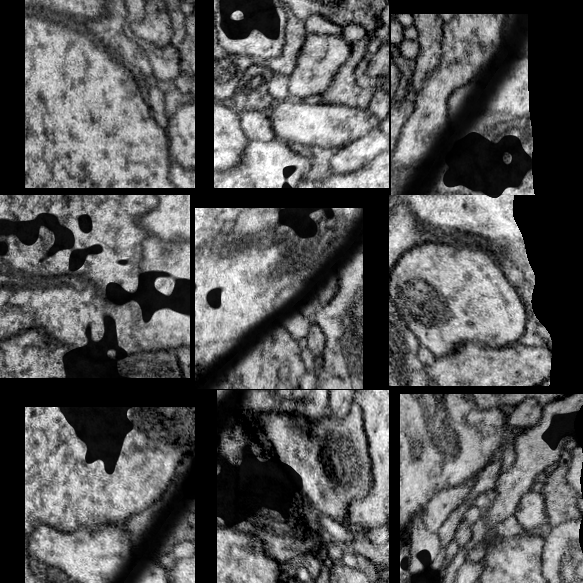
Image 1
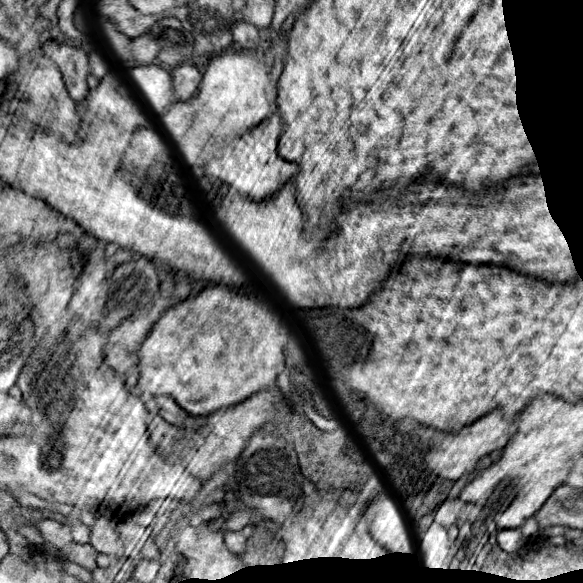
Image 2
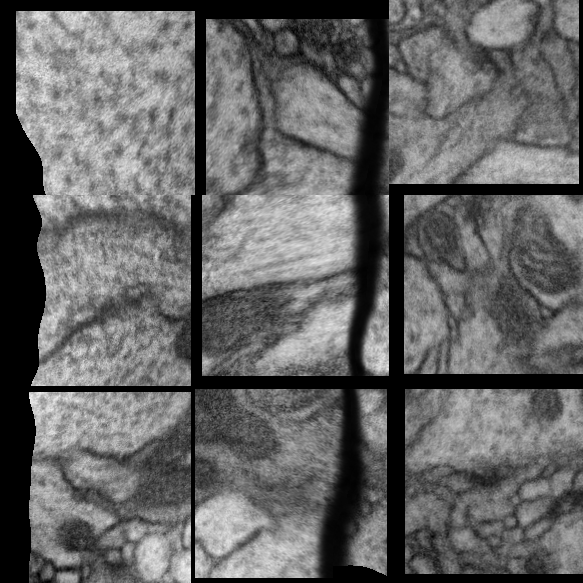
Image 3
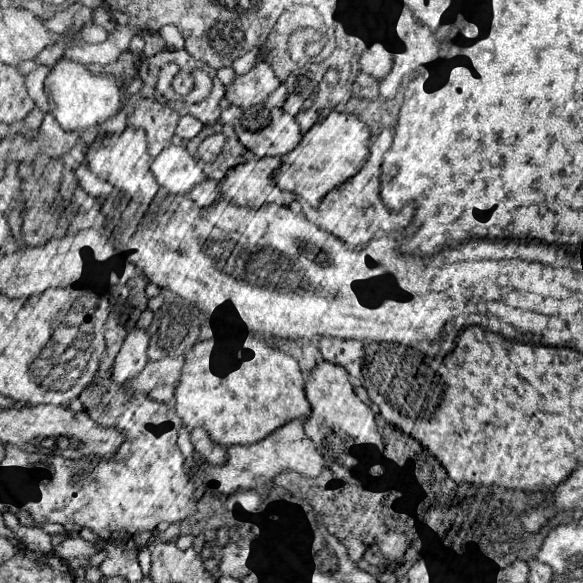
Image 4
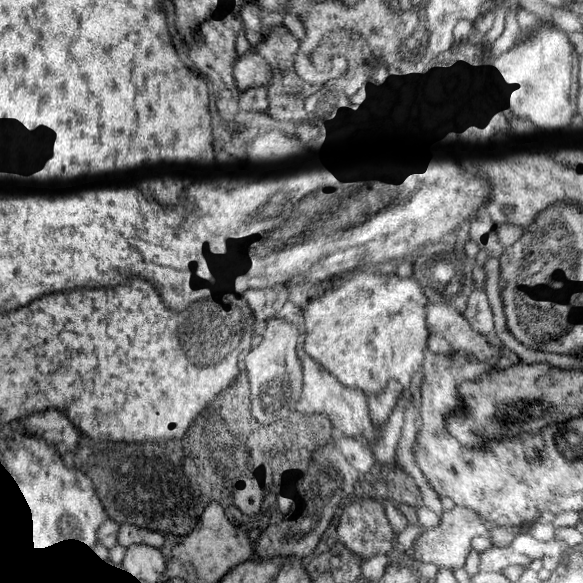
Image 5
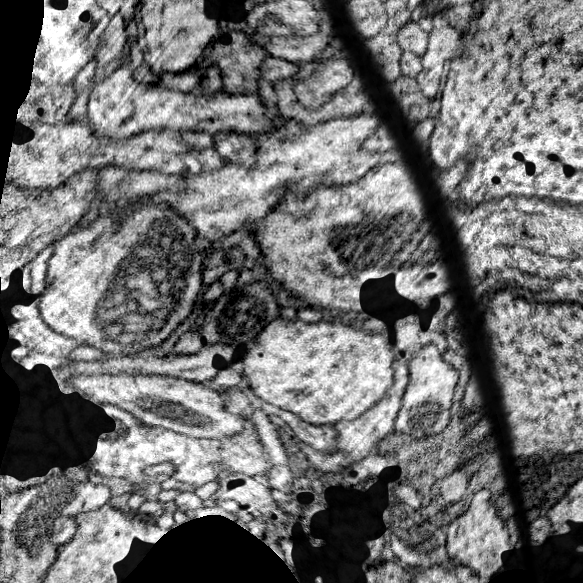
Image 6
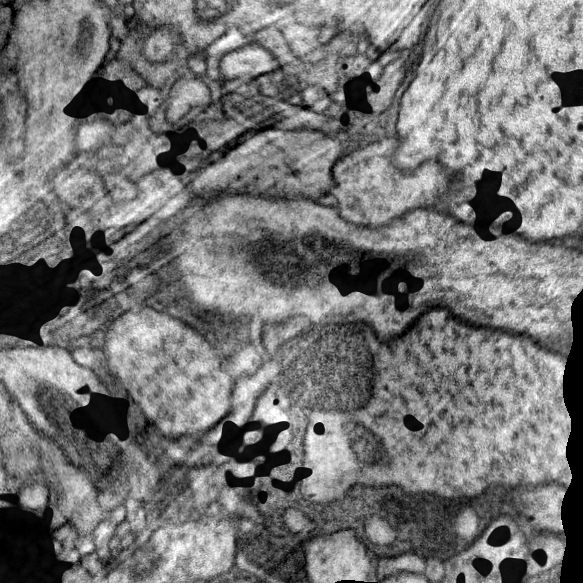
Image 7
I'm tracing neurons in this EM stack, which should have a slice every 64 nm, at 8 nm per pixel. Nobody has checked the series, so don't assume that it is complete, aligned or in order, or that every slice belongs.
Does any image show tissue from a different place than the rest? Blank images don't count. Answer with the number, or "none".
none

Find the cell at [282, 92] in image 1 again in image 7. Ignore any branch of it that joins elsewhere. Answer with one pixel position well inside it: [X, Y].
[245, 87]

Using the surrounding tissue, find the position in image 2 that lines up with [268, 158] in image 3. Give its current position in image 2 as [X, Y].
[273, 137]

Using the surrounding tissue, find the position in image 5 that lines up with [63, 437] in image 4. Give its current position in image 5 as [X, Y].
[534, 398]

